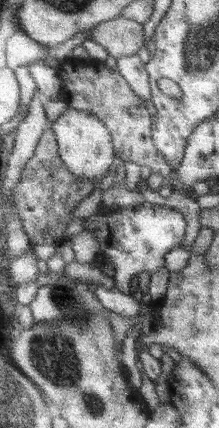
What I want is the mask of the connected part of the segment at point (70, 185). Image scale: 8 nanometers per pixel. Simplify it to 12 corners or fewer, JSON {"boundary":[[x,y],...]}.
{"boundary":[[53,127],[16,190],[32,245],[63,246],[95,182],[76,177]]}

